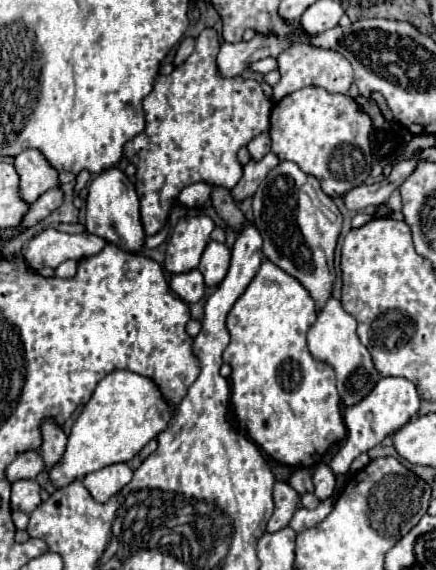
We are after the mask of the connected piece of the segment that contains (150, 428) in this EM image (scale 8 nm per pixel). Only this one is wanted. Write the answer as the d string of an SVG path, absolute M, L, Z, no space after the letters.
M125 370L111 372L97 384L91 400L77 416L61 462L47 470L51 484L55 488L65 488L69 482L83 480L87 474L105 466L129 462L151 438L169 426L171 414L173 408L163 400L161 392L149 378Z

